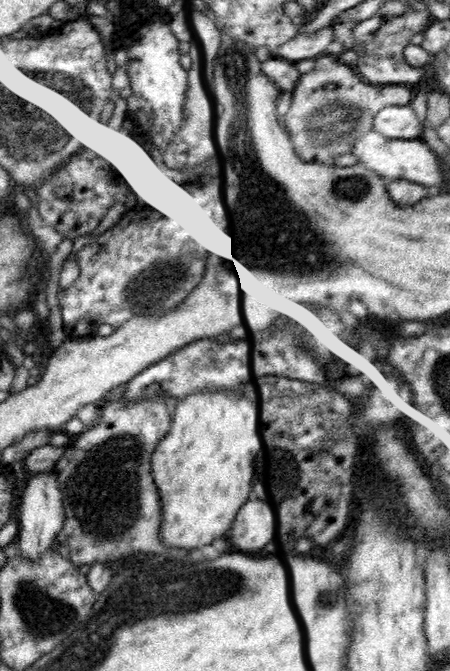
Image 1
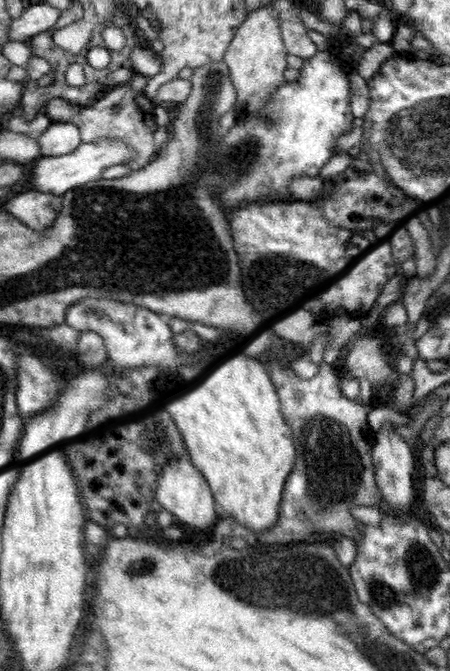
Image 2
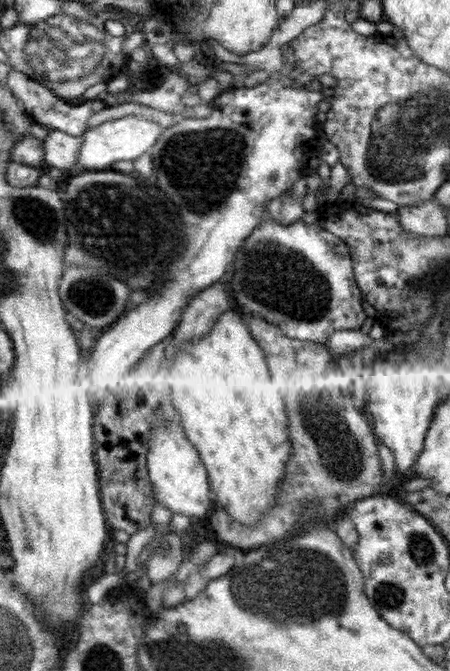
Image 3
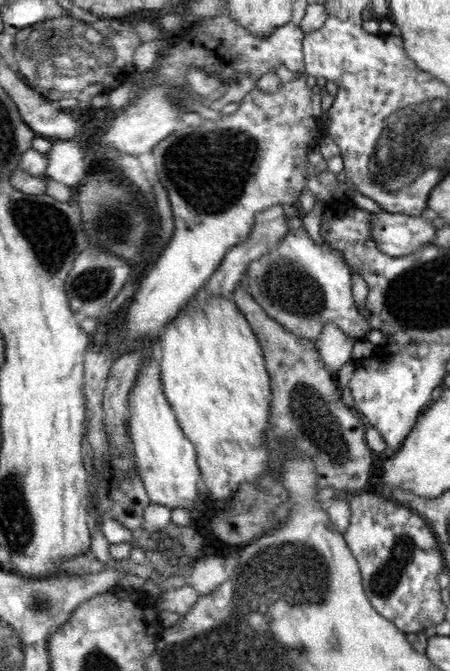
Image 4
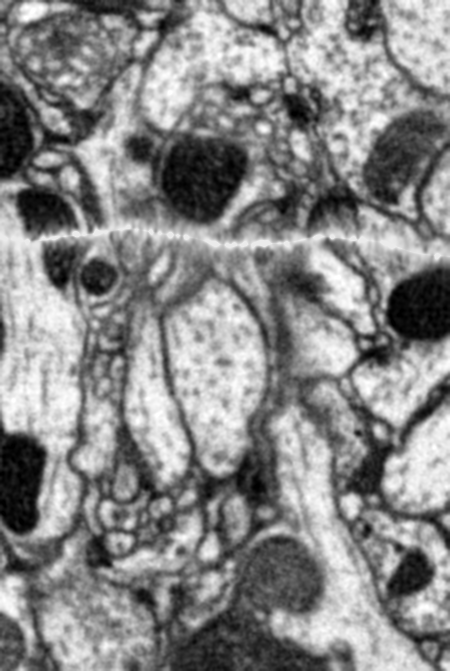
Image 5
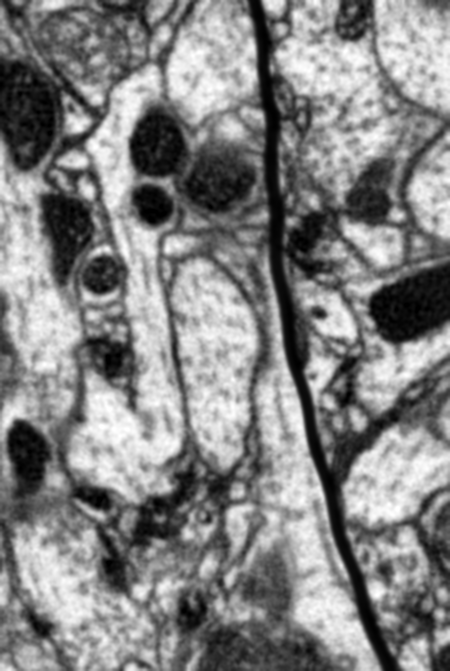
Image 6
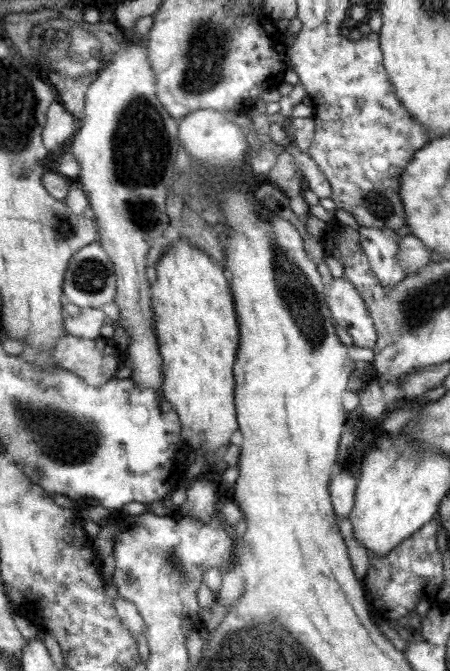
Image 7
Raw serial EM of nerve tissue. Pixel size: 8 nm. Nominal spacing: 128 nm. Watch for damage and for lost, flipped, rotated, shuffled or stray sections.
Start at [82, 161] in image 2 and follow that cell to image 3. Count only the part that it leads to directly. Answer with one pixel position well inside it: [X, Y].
[124, 139]

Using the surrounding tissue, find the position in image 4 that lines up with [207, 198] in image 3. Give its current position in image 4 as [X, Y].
[216, 191]

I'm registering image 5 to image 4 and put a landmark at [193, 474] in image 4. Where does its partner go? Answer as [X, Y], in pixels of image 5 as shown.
[196, 469]

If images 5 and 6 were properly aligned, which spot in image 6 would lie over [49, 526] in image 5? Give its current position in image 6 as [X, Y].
[54, 526]

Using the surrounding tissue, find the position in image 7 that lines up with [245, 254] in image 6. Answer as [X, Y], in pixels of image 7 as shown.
[233, 251]

